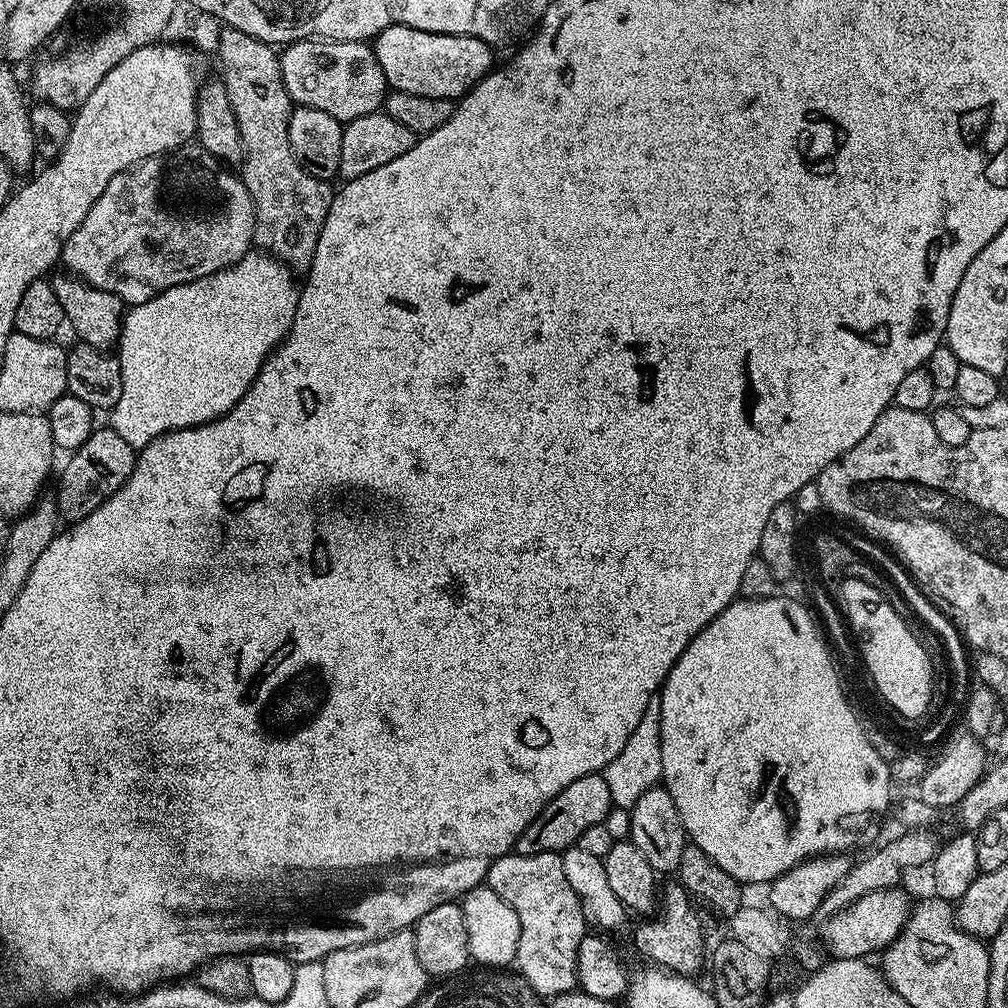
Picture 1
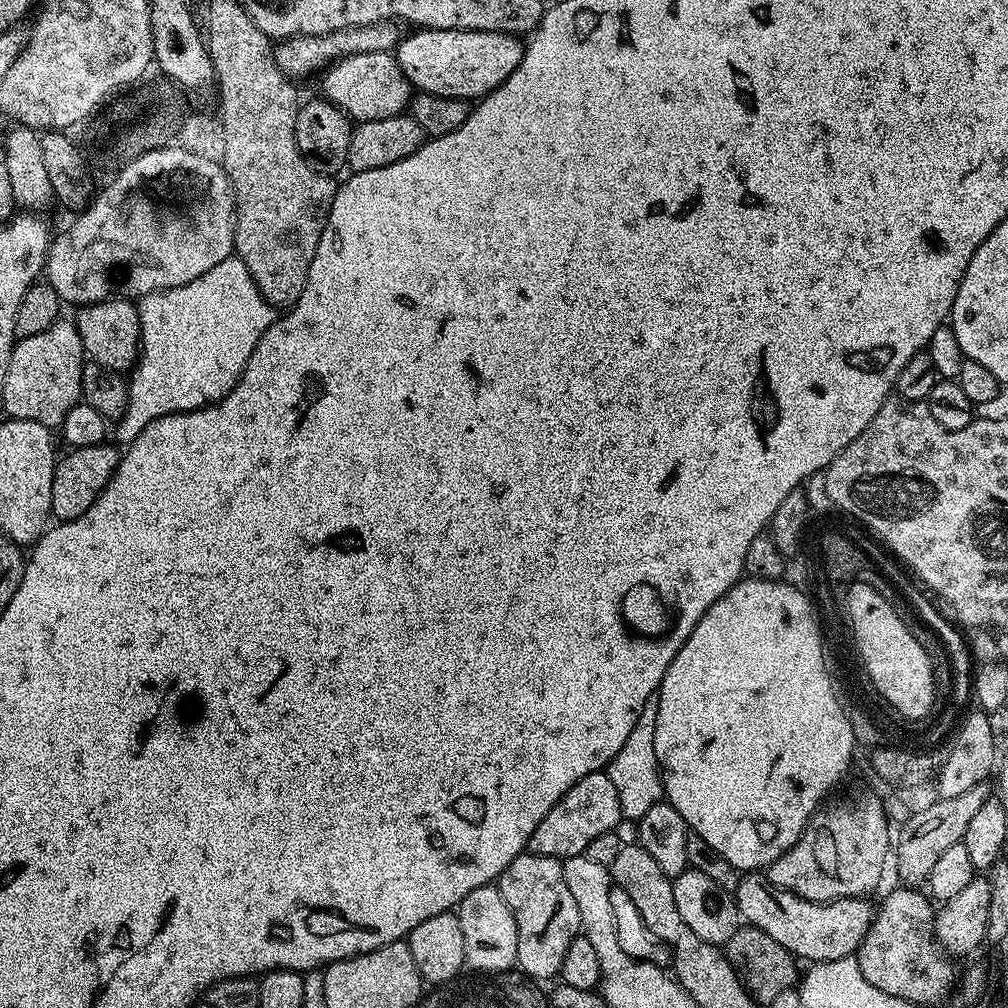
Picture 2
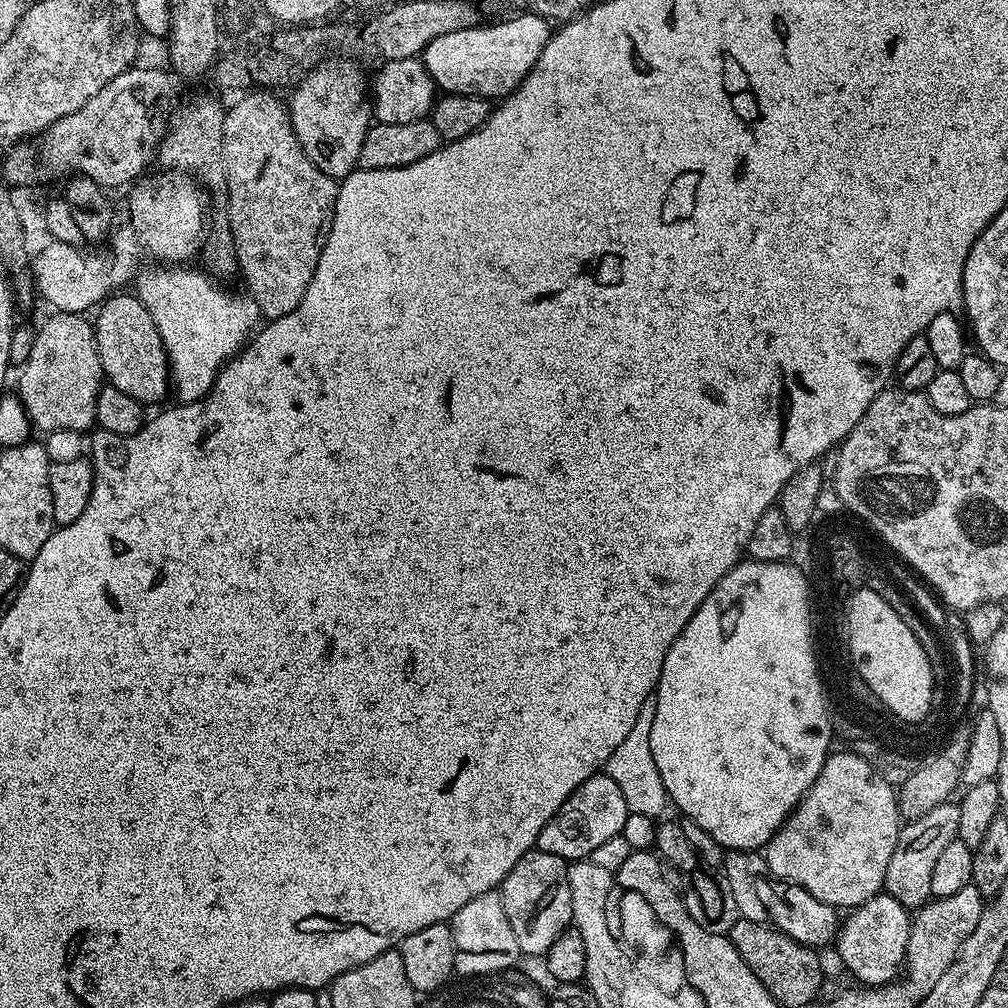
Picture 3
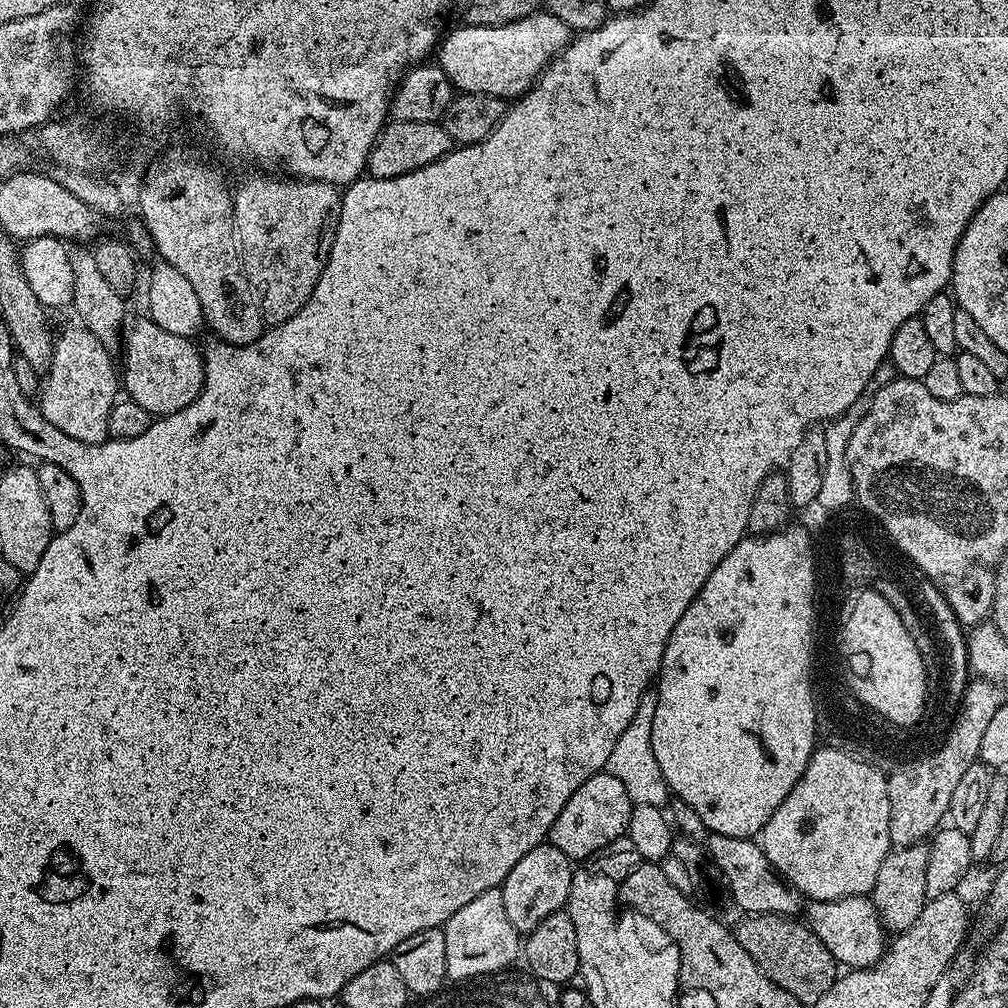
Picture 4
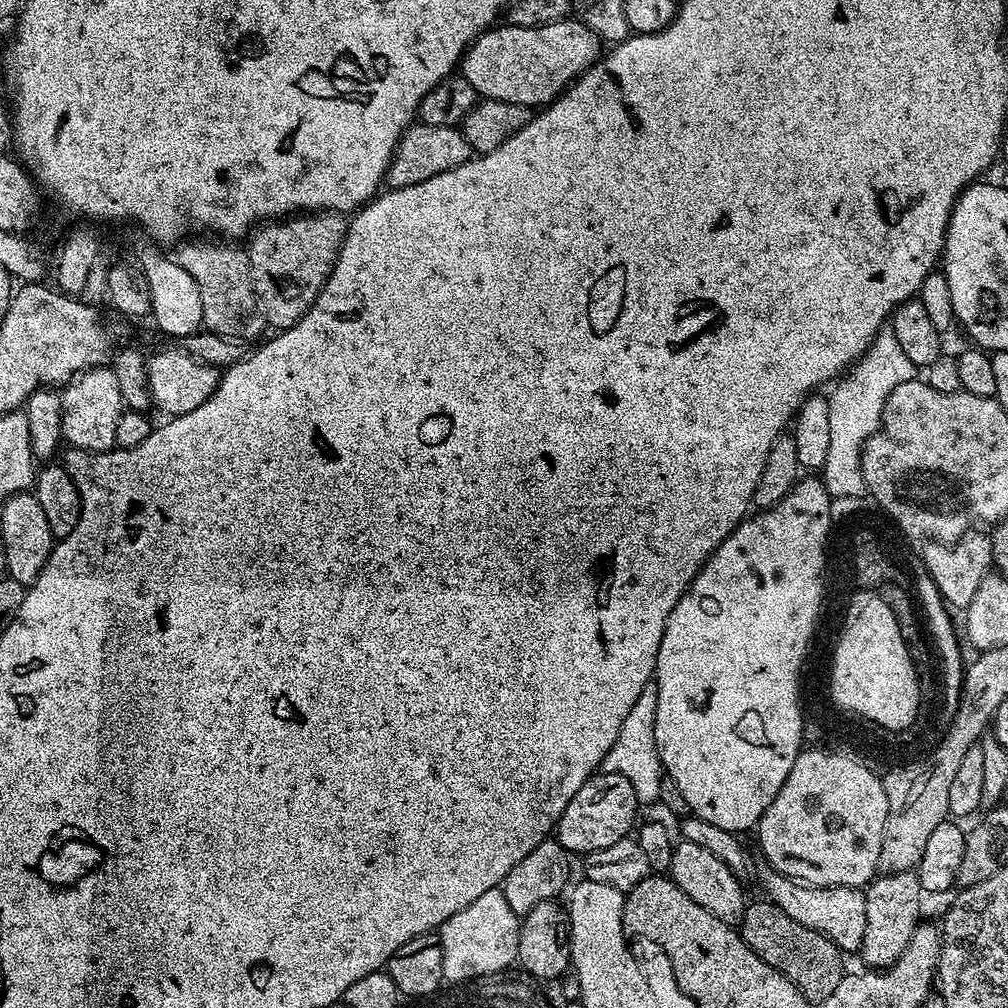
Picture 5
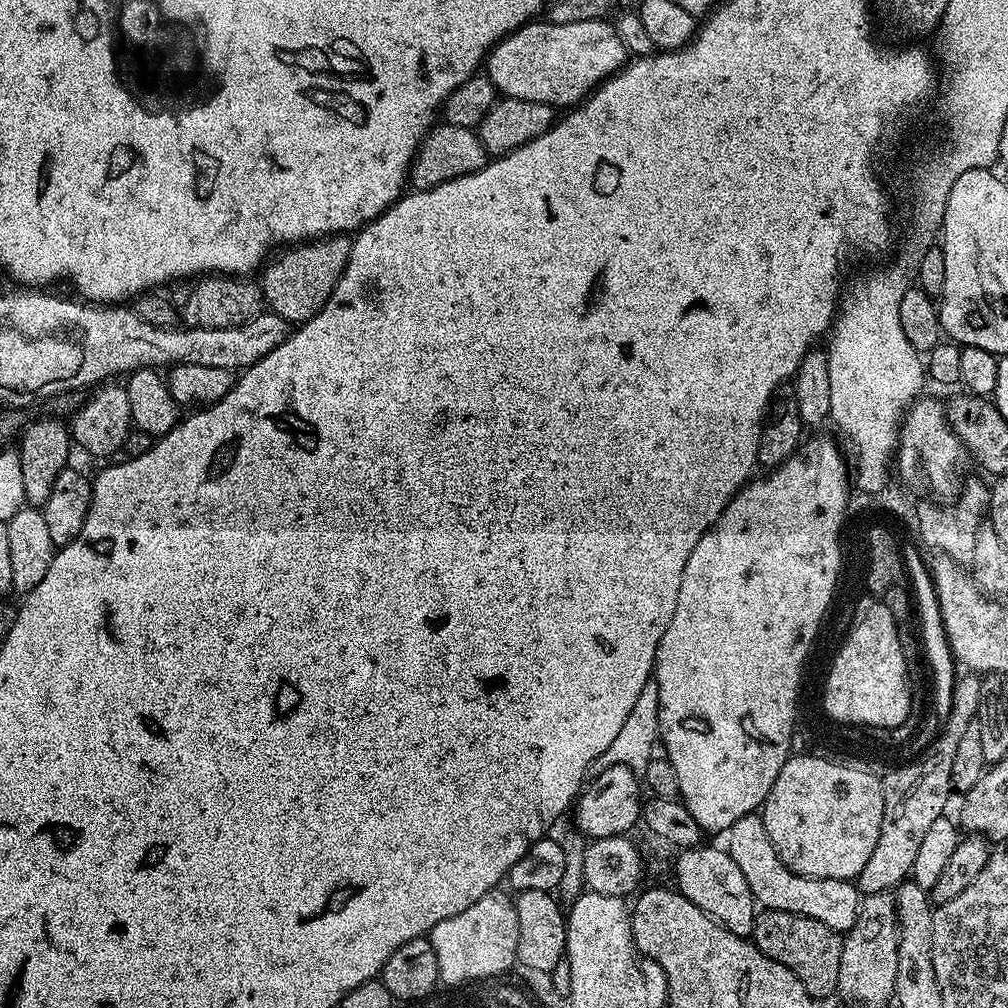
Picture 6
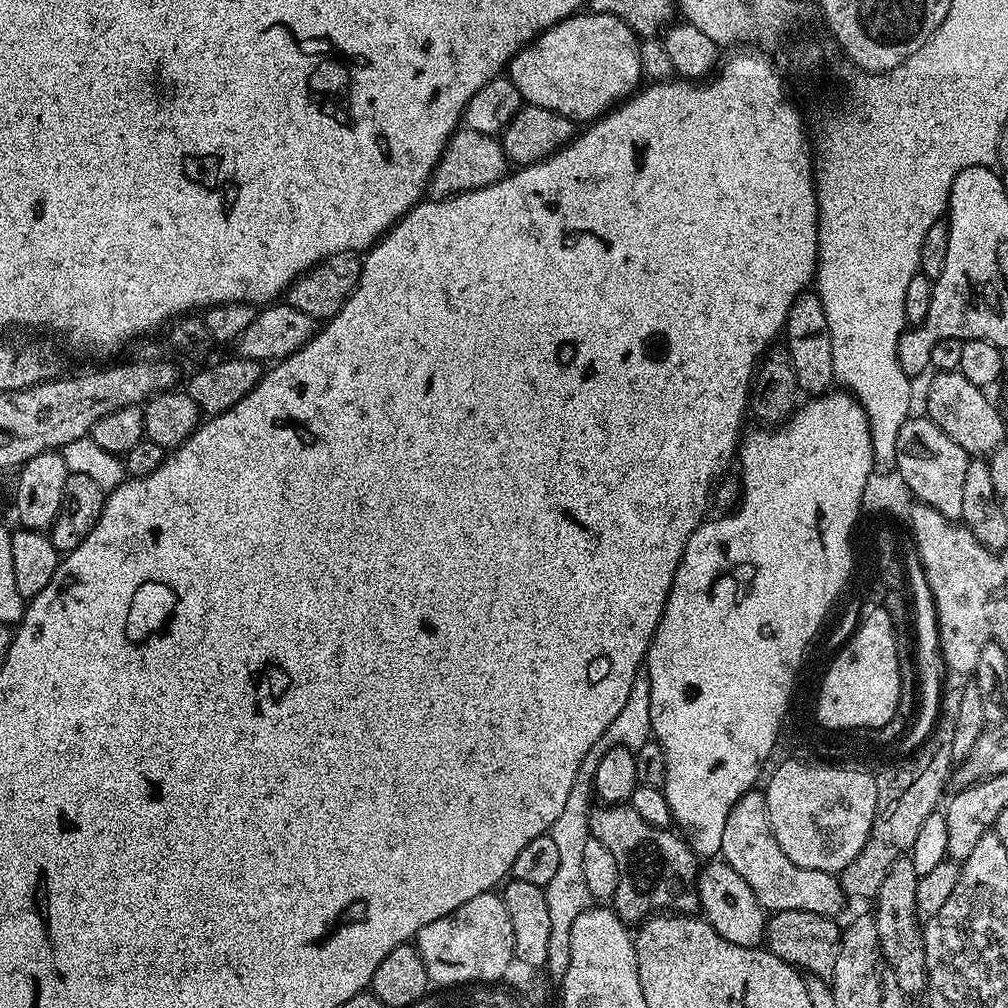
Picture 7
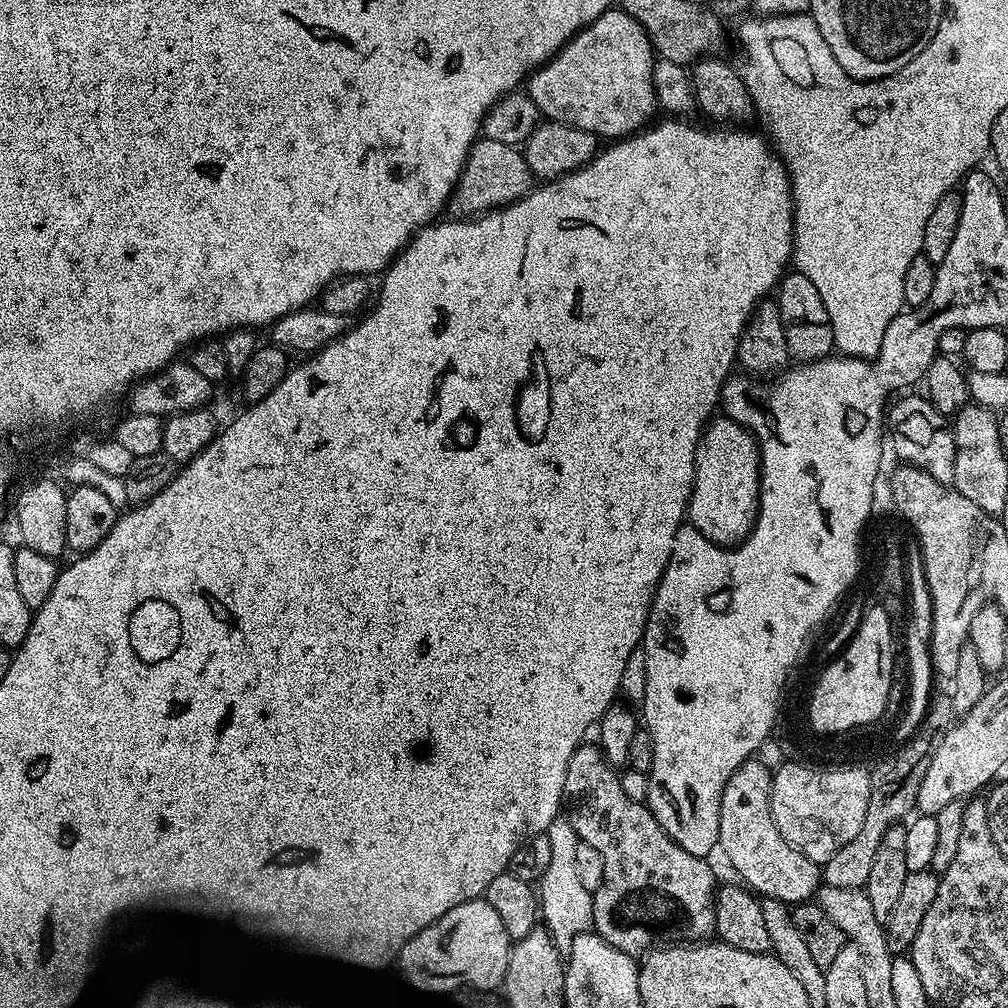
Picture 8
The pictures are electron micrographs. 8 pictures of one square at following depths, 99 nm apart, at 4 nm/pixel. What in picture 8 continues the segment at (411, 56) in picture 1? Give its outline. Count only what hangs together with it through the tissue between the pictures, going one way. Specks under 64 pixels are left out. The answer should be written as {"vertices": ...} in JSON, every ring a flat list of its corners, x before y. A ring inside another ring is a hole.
{"vertices":[[613,6,567,40,547,64,536,69,526,81,526,91,545,121,578,126,578,130,593,132,598,138,623,138,641,131,653,119,652,111,657,111,656,91,652,81,653,63,652,43,646,30,642,30,640,23,630,18,623,7]]}

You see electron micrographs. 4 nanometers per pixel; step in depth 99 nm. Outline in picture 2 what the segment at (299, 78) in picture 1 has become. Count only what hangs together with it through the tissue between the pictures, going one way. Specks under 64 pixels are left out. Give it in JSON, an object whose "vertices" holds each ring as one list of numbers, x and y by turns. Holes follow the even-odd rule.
{"vertices":[[392,52,343,56,341,60,323,69,319,80,320,88,324,91,321,92,323,99,330,100,341,108,352,122,401,115,409,107,414,95,412,85,408,83,406,74,402,74]]}

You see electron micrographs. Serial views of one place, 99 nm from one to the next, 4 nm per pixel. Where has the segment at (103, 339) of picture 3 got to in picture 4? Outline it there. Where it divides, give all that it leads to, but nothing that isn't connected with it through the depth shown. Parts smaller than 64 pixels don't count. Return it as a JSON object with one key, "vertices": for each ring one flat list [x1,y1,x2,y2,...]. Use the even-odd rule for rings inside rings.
{"vertices":[[152,319,131,321,122,336,122,388,128,391,127,399,138,402,153,418,186,410,204,385,204,358,192,344,191,339,160,329]]}

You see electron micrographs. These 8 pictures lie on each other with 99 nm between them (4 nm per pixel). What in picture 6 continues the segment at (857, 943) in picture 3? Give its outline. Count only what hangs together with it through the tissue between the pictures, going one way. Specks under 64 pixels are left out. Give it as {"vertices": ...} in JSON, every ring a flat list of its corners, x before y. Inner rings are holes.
{"vertices":[[753,814,738,818,738,822,728,828,726,839,726,850,730,858,734,858,738,870,742,870,746,886,750,886,750,894,761,909,786,910,790,914,809,916,841,934,852,929,860,913,860,889,851,880,810,878,791,872,782,862,782,858,778,858,778,850,774,850,770,834,766,834,763,815]]}

